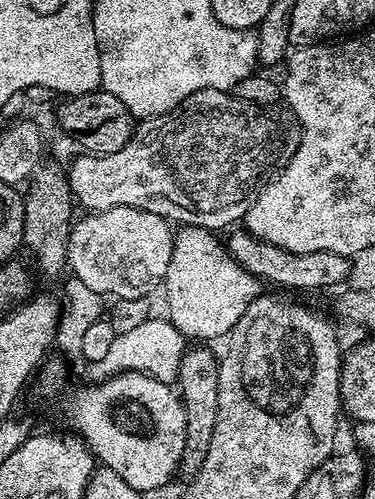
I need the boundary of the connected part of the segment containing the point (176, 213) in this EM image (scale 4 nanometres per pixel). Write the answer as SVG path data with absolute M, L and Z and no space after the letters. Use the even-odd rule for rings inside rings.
M200 90L191 96L187 96L187 100L183 100L176 110L164 115L160 118L150 118L142 121L139 128L134 129L133 139L127 144L123 144L123 148L119 148L119 152L111 152L110 154L96 155L88 152L82 153L82 158L74 160L70 166L67 166L67 175L69 177L69 188L73 191L73 197L78 207L82 206L82 211L92 212L94 210L106 210L112 206L126 206L127 208L139 208L146 210L152 214L158 214L160 218L168 220L173 224L181 226L202 226L207 230L221 232L224 226L232 227L234 224L240 223L245 217L245 213L253 206L257 194L261 191L261 187L266 181L273 177L286 162L289 161L289 155L295 146L295 122L288 113L276 114L276 109L262 108L253 106L249 102L245 102L238 98L236 93L226 92L224 90Z

